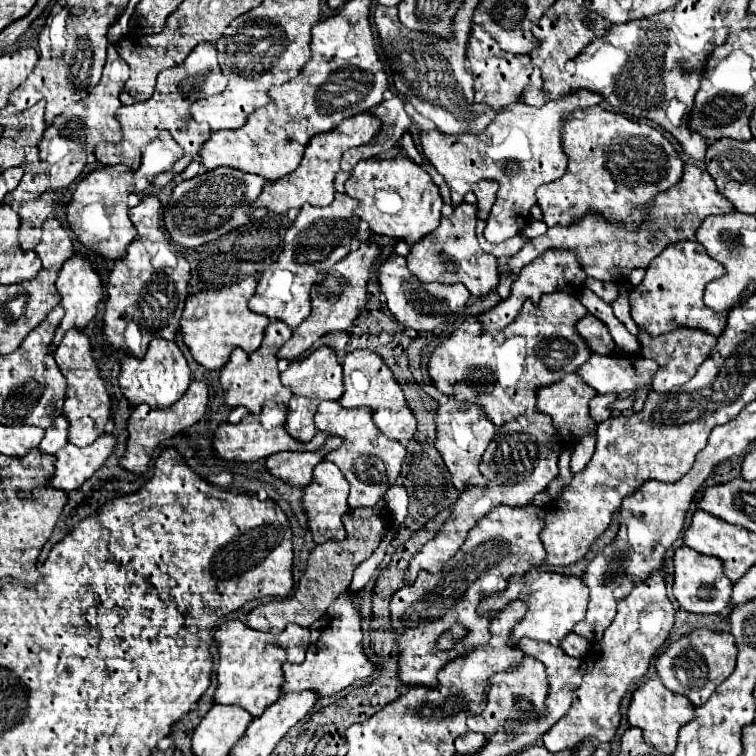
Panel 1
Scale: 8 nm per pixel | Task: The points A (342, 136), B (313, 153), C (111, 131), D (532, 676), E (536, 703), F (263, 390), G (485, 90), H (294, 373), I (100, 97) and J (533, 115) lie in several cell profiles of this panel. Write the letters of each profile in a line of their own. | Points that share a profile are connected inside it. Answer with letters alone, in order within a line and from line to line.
A B
C I
D E
F
G
H
J

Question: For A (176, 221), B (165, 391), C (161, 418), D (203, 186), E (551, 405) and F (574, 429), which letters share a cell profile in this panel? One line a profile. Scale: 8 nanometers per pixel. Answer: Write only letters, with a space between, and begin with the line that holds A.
A D
B
C
E F

